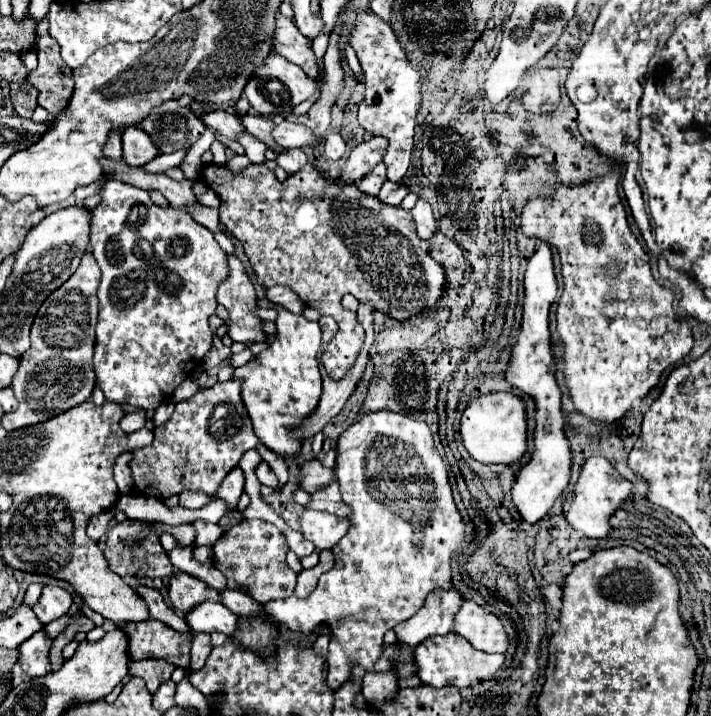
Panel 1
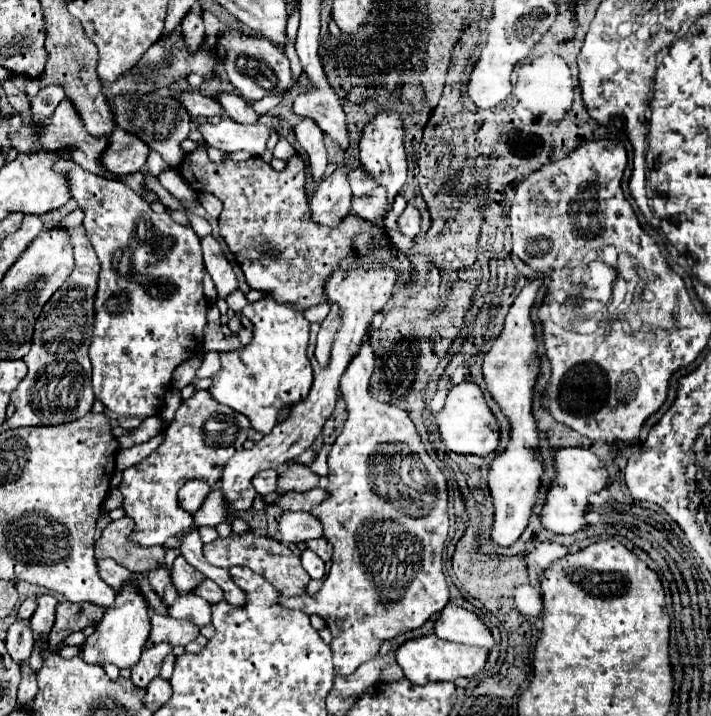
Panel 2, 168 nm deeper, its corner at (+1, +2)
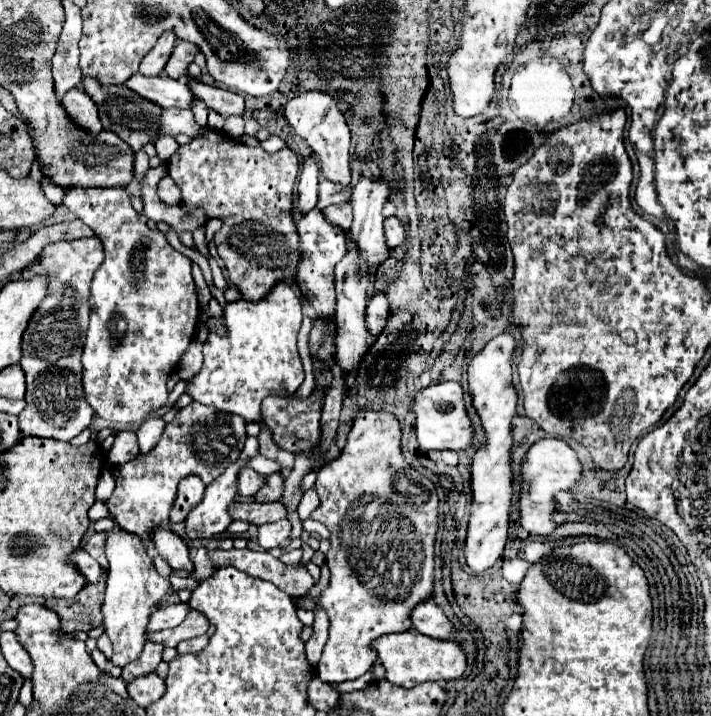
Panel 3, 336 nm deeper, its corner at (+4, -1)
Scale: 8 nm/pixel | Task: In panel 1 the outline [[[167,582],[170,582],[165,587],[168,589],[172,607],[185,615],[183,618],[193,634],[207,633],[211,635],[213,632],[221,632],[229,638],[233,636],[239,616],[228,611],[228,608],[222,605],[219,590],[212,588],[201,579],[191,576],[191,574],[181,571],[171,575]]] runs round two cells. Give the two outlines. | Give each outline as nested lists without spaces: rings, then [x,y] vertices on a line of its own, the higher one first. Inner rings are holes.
[[[176,572],[168,578],[166,584],[173,609],[185,615],[196,604],[206,600],[220,602],[220,591],[212,588],[201,579],[191,576],[186,572]]]
[[[206,600],[196,604],[183,618],[193,634],[211,635],[213,632],[221,632],[231,638],[237,627],[239,616],[228,611],[221,602]]]

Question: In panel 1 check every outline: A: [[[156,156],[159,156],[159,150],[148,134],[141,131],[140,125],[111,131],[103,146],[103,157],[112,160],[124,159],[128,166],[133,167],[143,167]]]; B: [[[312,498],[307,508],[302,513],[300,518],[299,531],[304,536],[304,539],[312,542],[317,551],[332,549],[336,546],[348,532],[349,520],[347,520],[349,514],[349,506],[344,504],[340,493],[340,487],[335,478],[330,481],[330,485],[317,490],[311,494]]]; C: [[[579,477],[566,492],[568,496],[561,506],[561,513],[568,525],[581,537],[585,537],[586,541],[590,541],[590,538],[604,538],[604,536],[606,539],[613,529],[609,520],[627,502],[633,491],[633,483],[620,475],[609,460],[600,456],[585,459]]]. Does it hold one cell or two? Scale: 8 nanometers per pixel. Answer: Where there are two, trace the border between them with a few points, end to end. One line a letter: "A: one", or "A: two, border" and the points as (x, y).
A: two, border (122, 130), (120, 133), (122, 158)
B: two, border (307, 509), (327, 511), (336, 516), (346, 517)
C: one

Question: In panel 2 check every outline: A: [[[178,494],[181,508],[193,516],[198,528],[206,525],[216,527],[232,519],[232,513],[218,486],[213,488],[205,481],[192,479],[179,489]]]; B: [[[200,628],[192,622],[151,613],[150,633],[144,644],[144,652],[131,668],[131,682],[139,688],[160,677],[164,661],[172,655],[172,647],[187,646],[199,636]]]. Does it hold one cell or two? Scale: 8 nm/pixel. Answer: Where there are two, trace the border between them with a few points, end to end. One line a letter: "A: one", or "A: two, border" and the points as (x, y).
A: two, border (212, 487), (204, 497), (202, 504), (192, 515)
B: two, border (171, 647), (167, 643), (162, 642), (144, 649)

